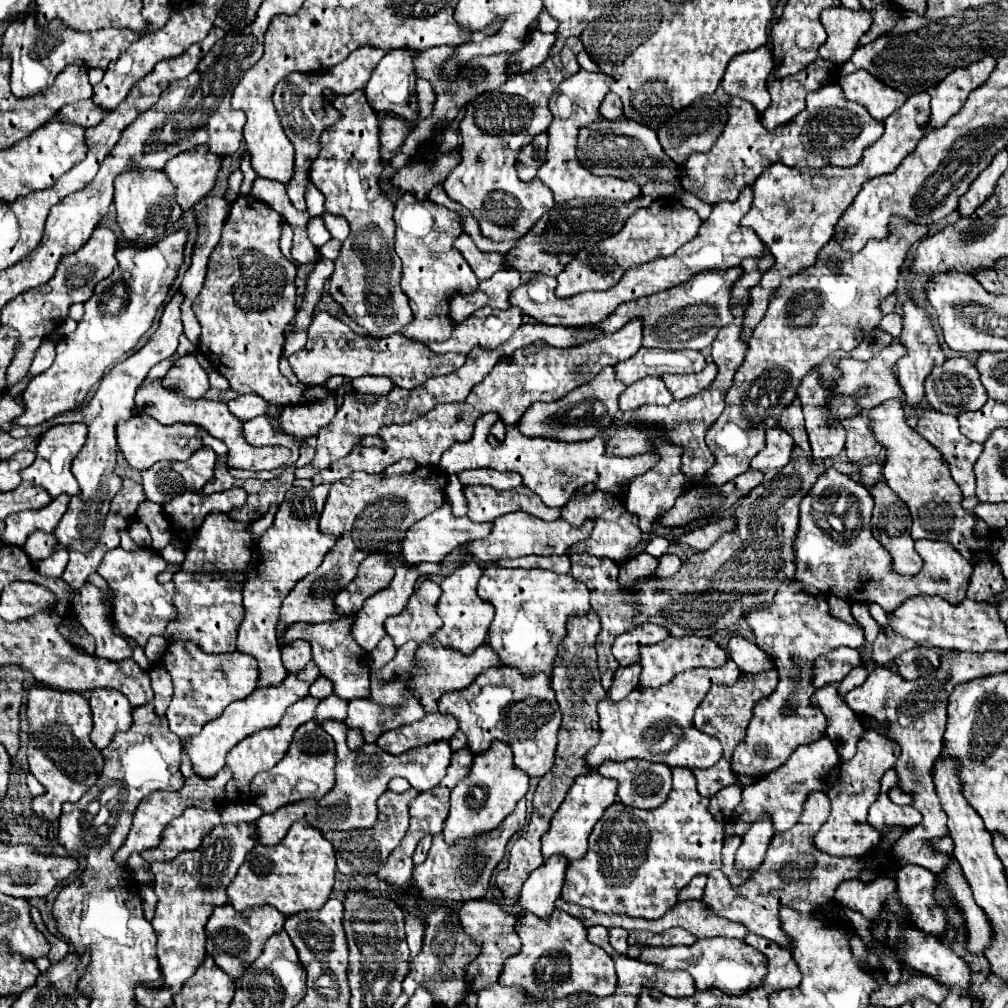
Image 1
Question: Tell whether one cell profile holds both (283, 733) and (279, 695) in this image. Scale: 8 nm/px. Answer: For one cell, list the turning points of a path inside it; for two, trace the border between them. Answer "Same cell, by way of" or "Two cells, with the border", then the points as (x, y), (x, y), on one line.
Two cells, with the border (256, 733), (257, 731), (266, 730), (266, 728), (278, 725), (285, 716), (287, 709), (297, 703), (297, 701), (304, 699), (307, 695)

